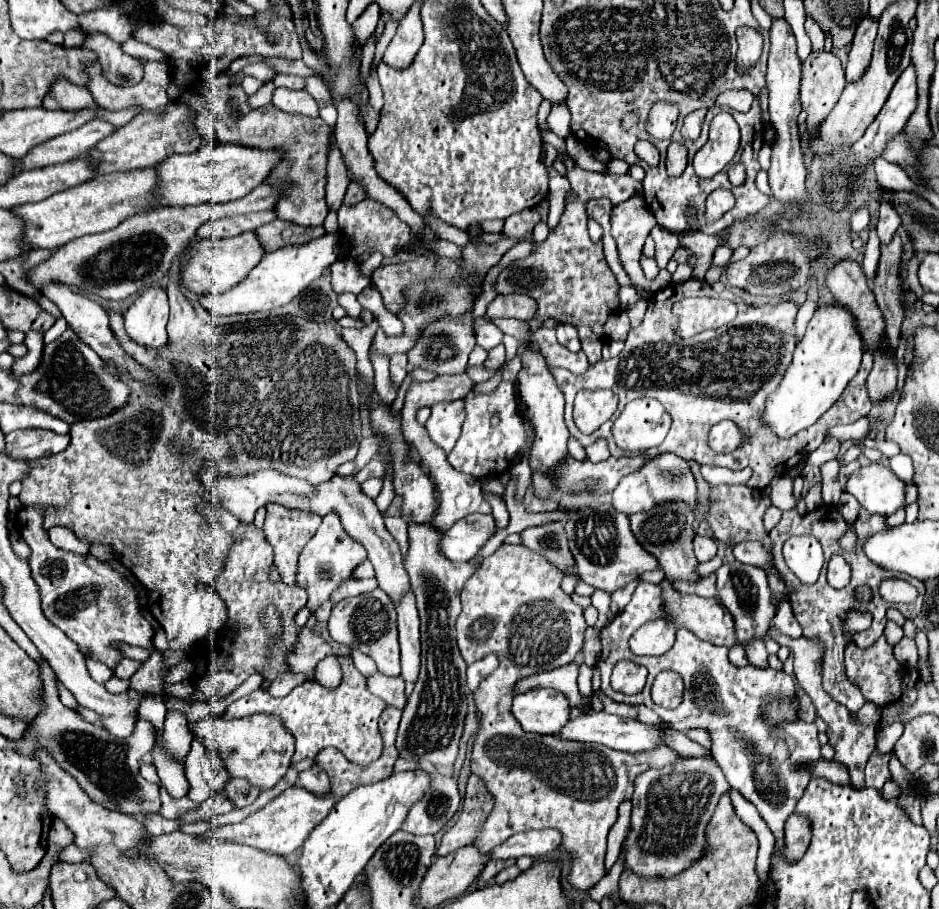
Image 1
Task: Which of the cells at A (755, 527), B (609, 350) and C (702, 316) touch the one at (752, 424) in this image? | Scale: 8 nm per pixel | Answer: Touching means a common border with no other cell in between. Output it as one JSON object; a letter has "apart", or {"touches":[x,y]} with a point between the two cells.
{"A":{"touches":[754,488]},"B":{"touches":[616,355]},"C":{"touches":[726,323]}}

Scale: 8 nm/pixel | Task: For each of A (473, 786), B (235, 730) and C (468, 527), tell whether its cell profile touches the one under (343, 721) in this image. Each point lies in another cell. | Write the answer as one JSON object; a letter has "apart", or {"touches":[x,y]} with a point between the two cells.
{"A":"apart","B":{"touches":[263,714]},"C":"apart"}

